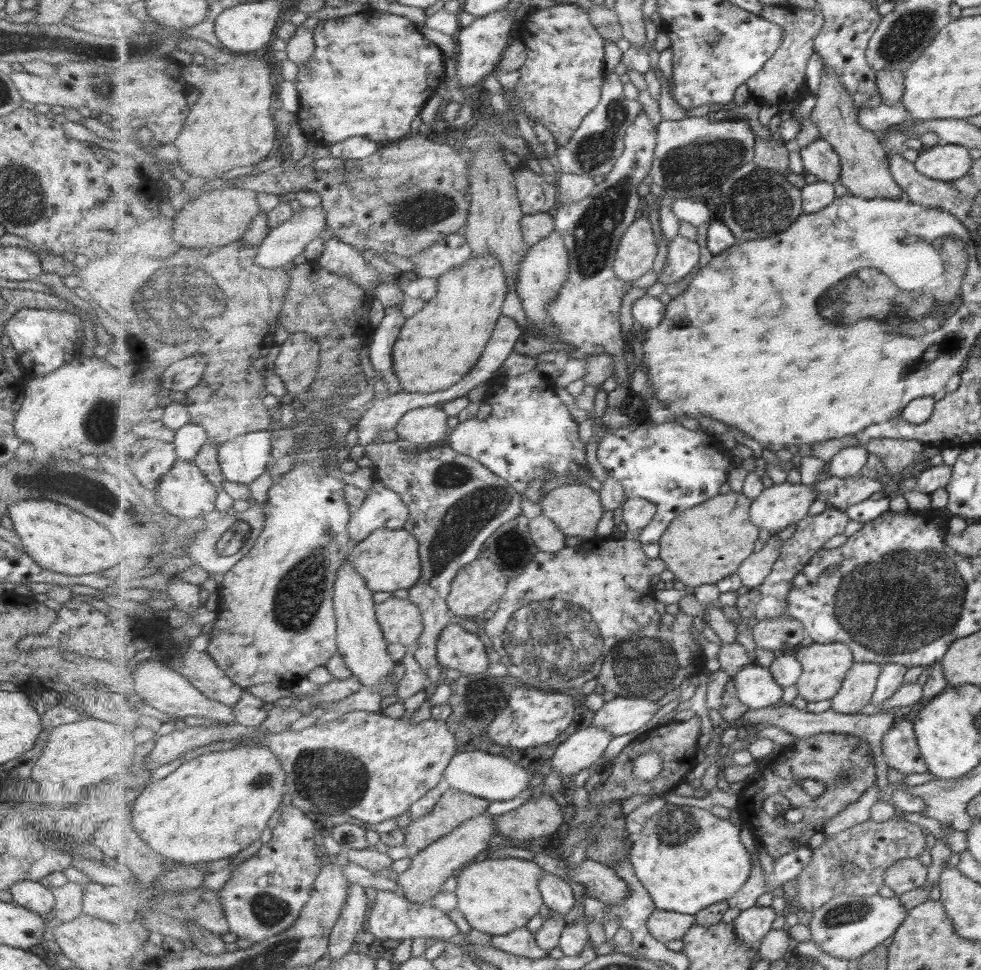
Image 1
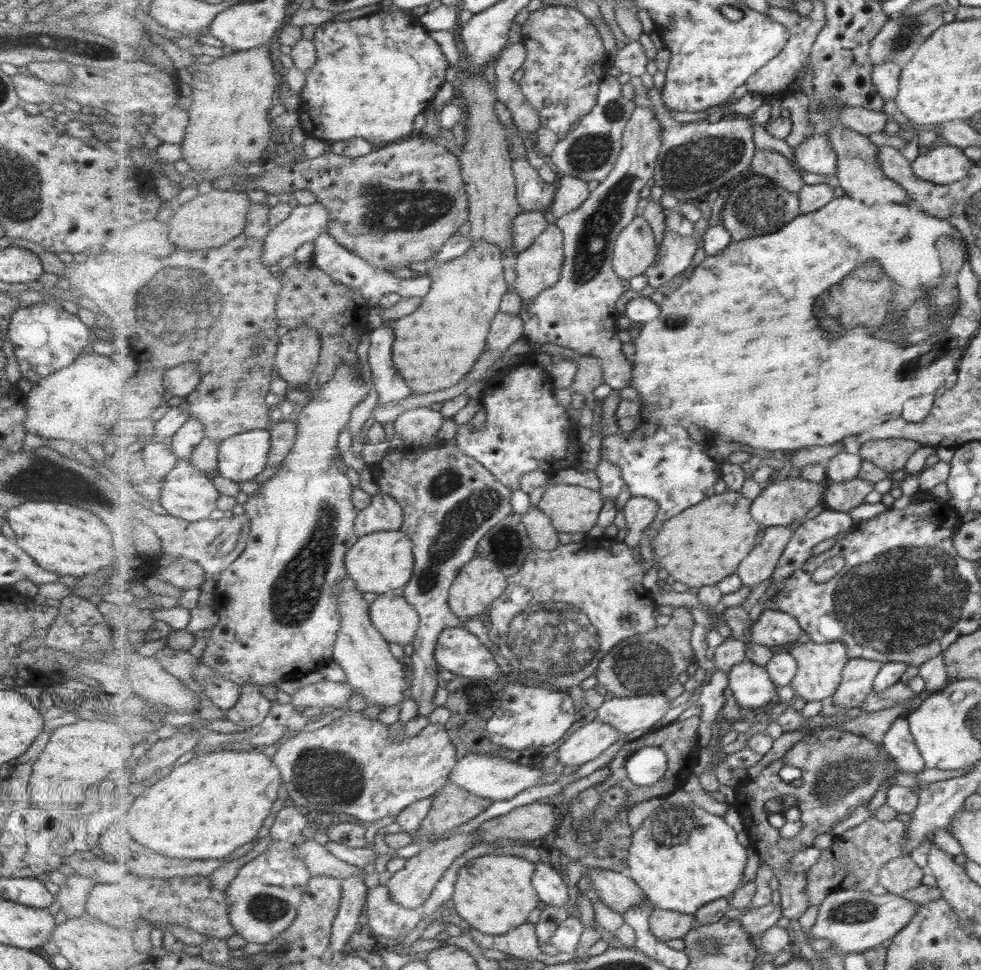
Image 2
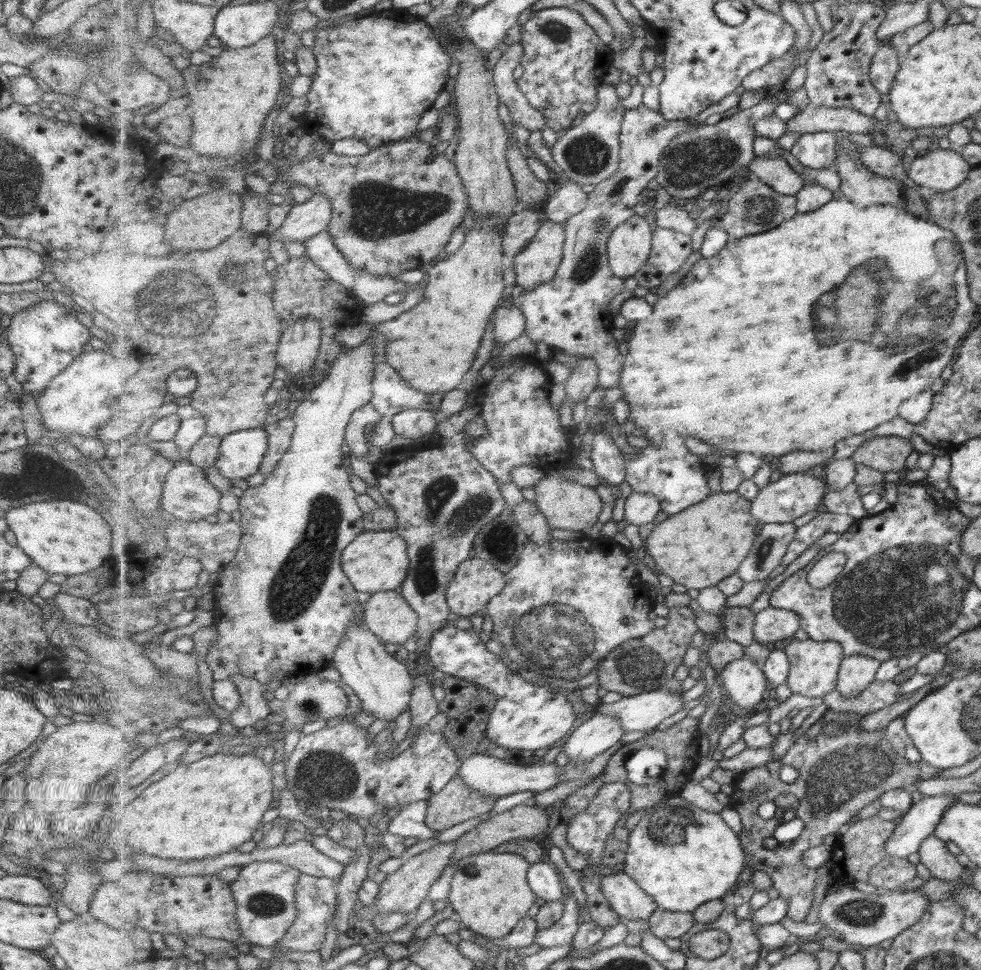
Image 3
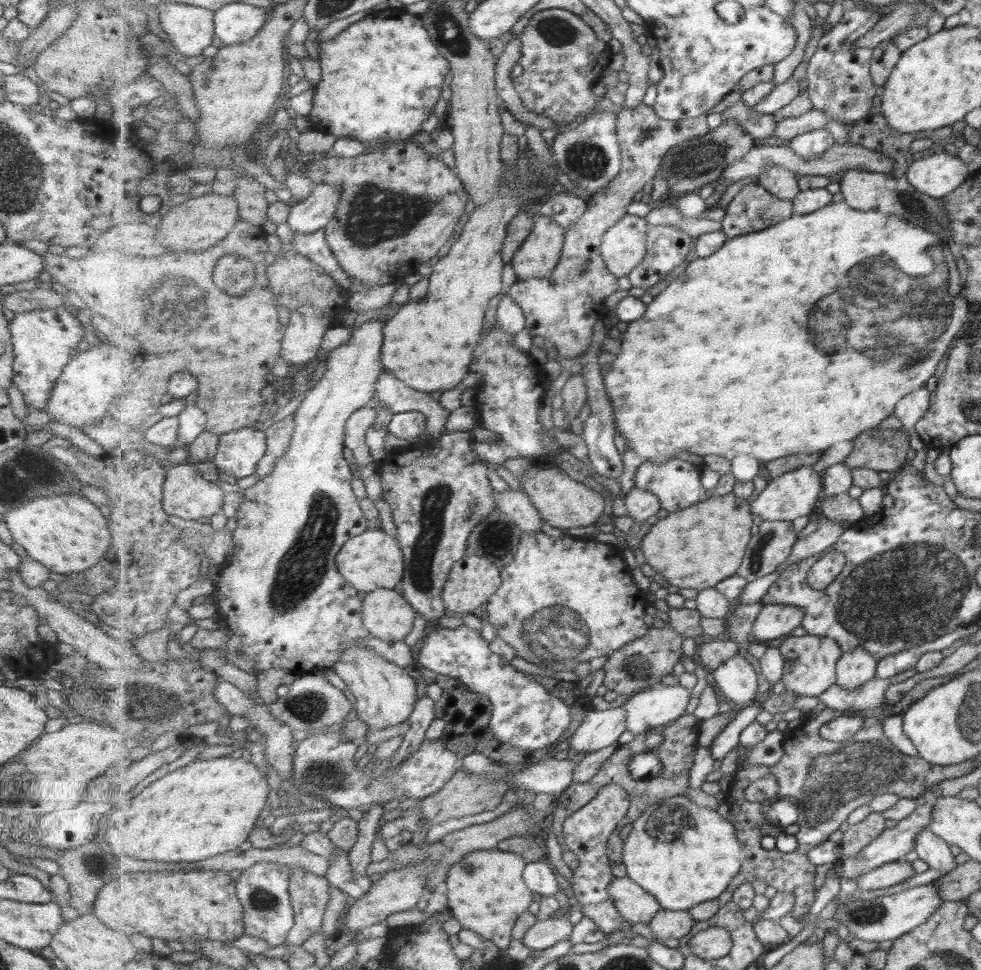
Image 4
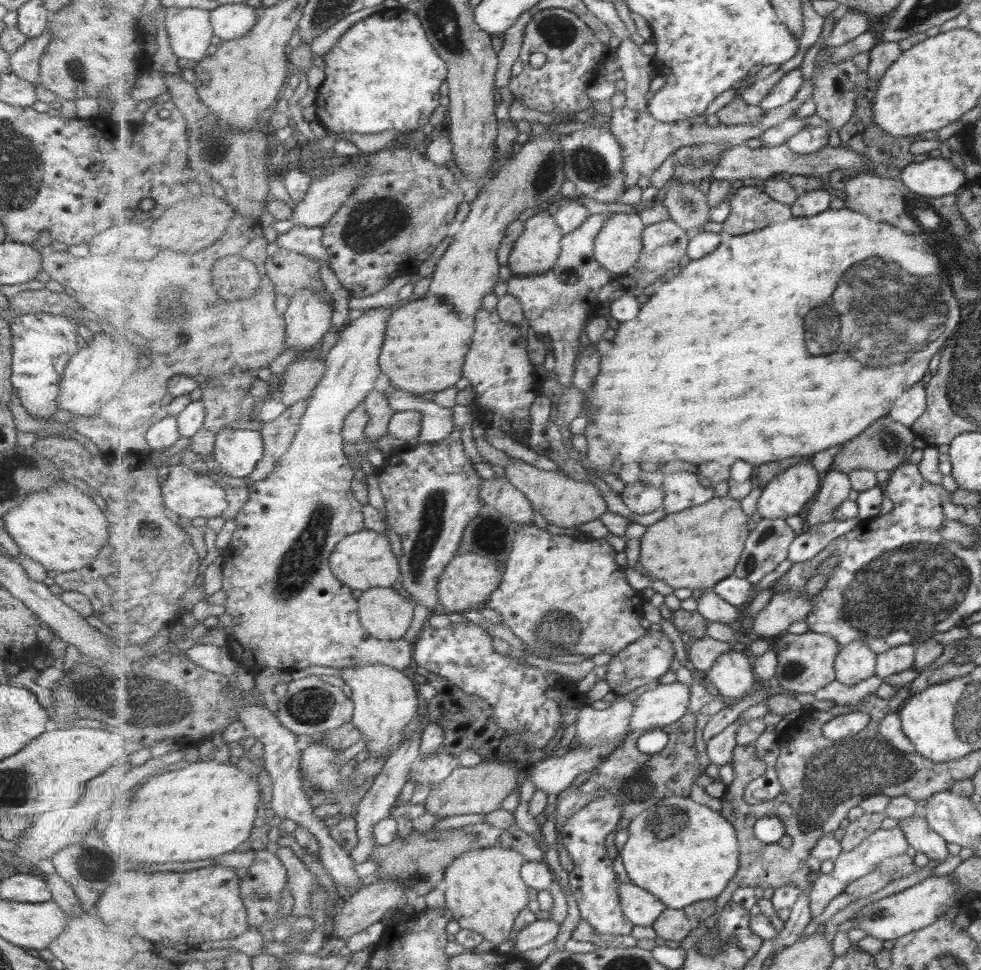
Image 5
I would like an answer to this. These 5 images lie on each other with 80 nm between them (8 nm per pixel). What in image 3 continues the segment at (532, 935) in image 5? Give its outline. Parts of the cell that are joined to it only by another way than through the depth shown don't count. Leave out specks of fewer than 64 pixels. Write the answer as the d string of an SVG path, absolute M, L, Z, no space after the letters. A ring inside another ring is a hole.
M568 893L563 901L566 905L565 916L561 917L548 929L538 929L535 943L541 948L551 948L554 946L565 946L573 944L573 938L579 930L581 916L579 915L579 904L577 898L572 893Z

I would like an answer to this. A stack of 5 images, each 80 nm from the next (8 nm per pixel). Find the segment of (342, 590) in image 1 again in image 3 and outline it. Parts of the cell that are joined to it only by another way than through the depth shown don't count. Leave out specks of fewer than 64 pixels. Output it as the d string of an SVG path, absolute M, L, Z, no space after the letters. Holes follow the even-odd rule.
M360 603L360 620L352 624L352 628L342 638L342 644L335 651L333 665L341 674L341 680L361 700L362 710L371 712L376 718L393 721L410 708L414 678L407 672L407 666L403 662L389 654L380 636L370 631L363 619L363 606L364 603Z

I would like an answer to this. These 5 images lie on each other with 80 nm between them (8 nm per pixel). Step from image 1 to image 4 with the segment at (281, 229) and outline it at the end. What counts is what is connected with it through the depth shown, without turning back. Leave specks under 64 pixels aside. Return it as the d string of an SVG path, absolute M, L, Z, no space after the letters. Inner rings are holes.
M329 183L317 185L301 202L293 203L288 218L294 234L309 234L325 229L335 216L340 204L341 190Z

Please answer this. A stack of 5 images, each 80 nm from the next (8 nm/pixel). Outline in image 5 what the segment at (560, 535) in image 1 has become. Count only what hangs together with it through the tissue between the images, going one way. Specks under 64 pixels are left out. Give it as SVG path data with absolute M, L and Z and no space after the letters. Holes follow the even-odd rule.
M493 477L483 479L481 498L489 506L493 506L505 516L512 518L517 524L529 524L533 522L535 514L531 501L508 479Z

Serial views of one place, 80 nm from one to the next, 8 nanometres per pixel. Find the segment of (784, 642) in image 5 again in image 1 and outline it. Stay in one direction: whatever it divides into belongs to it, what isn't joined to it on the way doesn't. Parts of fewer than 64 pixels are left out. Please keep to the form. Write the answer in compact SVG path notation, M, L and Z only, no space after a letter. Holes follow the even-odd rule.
M834 642L831 644L811 643L806 647L799 647L794 655L803 665L803 674L797 681L795 687L798 694L810 702L821 702L821 700L832 700L832 698L842 689L846 674L854 665L855 657L850 646L844 642Z

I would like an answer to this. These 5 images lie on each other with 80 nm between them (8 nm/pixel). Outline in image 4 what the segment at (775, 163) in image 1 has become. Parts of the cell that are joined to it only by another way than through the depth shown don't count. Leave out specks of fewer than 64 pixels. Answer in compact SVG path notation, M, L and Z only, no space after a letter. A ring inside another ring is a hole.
M774 166L758 177L758 182L781 200L794 200L801 192L797 173L784 166Z

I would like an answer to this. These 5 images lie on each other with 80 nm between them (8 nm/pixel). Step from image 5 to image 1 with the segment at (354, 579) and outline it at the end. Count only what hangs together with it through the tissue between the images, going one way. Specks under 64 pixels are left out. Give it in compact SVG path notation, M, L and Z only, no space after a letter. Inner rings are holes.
M377 529L350 551L351 565L363 575L367 586L374 592L409 590L421 577L423 560L419 552L419 539L409 530Z

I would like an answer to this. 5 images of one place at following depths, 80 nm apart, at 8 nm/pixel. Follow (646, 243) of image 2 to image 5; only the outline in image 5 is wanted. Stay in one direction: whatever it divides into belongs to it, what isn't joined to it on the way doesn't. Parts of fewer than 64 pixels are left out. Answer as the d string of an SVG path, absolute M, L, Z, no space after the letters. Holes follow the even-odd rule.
M615 213L606 220L606 225L595 237L596 259L615 277L624 278L632 266L638 263L643 250L643 231L646 224L640 217L640 213L626 214Z

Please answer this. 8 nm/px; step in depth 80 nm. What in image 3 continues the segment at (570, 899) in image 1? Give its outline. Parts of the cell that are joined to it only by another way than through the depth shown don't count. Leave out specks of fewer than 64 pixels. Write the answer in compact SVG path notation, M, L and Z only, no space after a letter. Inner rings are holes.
M542 861L532 863L528 870L528 881L538 898L553 902L563 901L562 875L551 864Z

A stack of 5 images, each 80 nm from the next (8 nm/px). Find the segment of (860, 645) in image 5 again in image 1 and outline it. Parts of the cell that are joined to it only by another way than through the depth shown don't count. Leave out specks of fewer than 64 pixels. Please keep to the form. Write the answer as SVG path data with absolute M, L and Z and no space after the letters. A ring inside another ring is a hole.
M854 662L846 674L842 689L832 698L832 708L843 714L859 713L872 702L882 665L876 662Z

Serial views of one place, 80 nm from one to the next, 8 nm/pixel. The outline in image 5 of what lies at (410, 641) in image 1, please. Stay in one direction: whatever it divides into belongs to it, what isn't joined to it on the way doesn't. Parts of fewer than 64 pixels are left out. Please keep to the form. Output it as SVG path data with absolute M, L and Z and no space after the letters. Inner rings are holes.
M393 587L367 589L358 601L362 625L375 638L397 640L411 628L415 602L398 594Z

